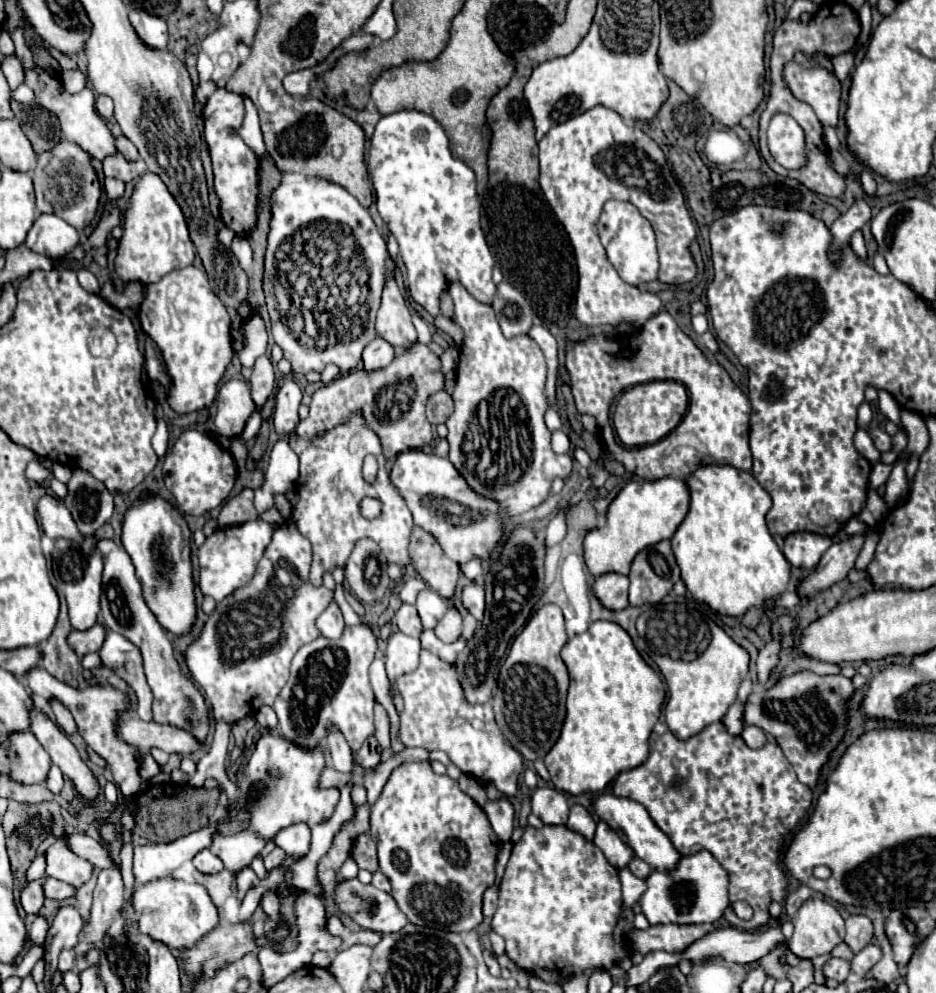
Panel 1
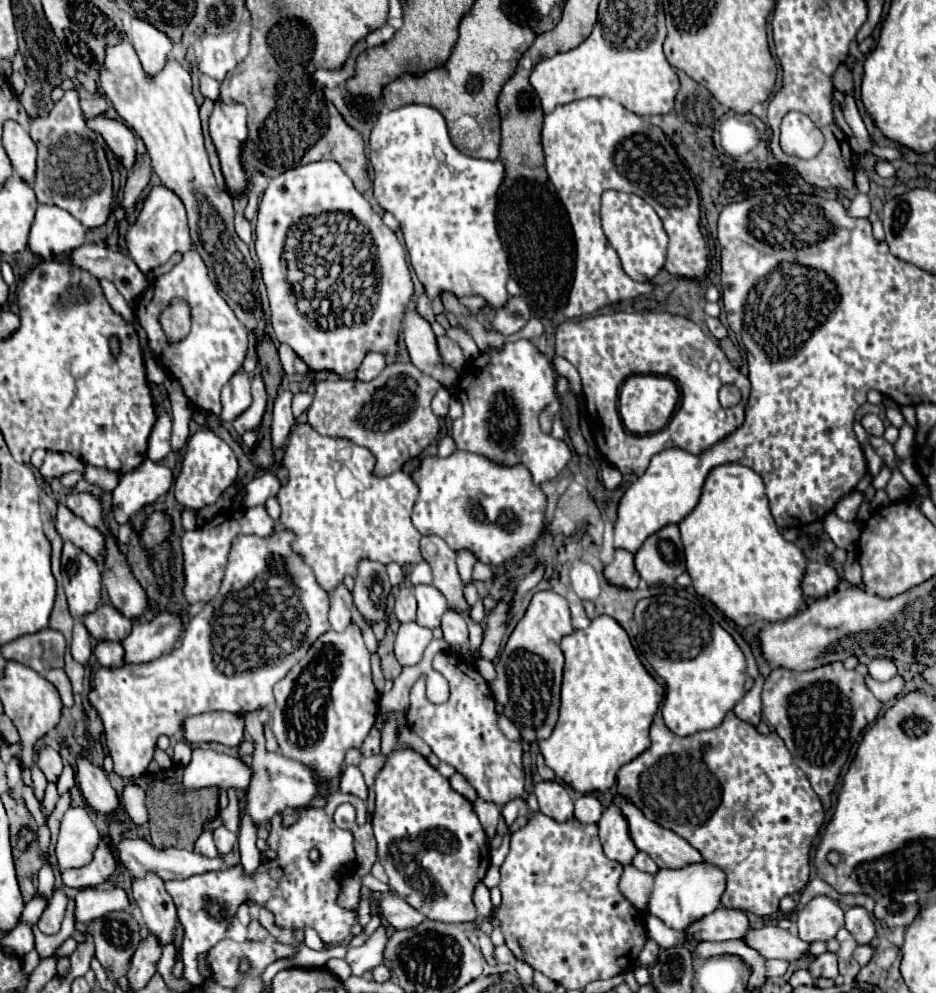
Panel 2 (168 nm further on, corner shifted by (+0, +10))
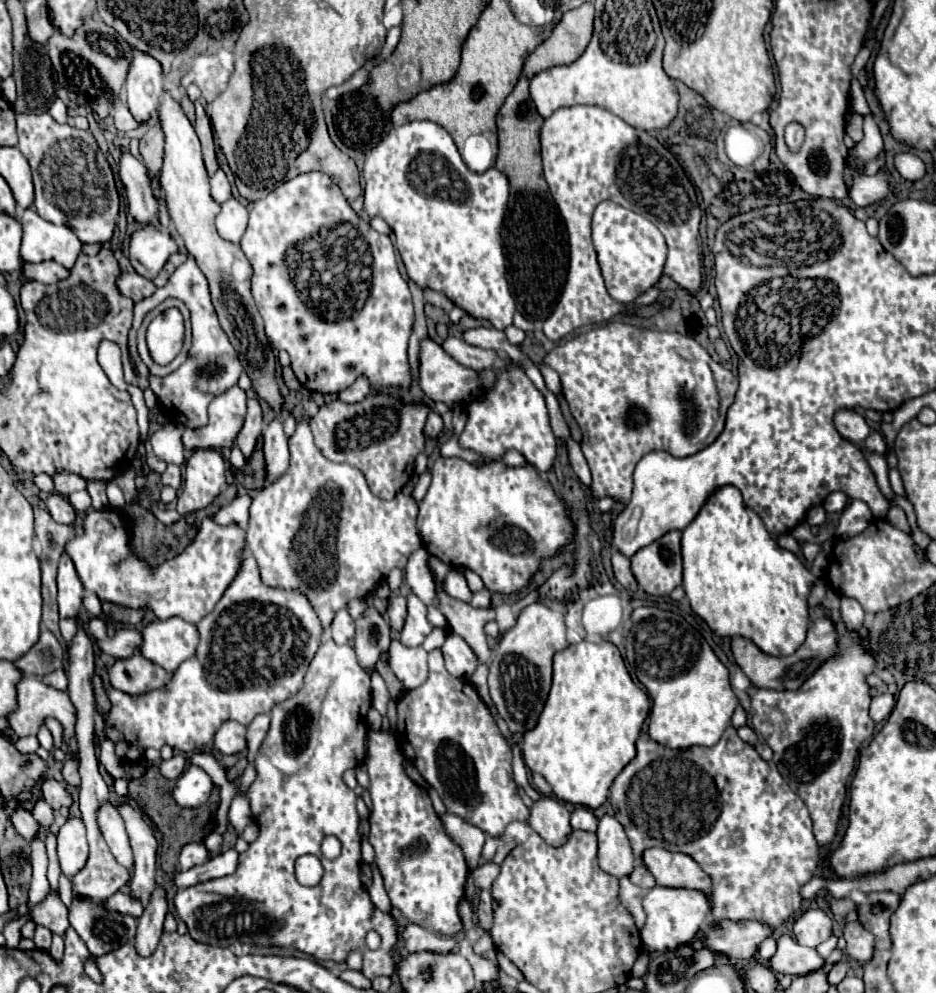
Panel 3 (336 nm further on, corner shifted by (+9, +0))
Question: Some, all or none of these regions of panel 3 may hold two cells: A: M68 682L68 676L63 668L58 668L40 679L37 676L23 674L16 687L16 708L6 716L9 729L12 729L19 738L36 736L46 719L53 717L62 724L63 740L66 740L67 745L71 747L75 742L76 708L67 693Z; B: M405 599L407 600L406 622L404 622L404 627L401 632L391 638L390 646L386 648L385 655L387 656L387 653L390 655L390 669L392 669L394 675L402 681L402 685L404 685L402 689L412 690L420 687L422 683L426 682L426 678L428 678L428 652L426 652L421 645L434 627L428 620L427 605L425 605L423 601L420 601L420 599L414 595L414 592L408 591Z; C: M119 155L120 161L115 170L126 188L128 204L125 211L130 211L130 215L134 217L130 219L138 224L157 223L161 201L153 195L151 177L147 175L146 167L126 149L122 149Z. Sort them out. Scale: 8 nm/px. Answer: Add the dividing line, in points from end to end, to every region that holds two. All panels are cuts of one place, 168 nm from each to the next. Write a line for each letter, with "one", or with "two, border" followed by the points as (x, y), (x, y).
A: two, border (39, 679), (57, 690), (66, 691)
B: two, border (397, 635), (407, 646), (420, 646)
C: one

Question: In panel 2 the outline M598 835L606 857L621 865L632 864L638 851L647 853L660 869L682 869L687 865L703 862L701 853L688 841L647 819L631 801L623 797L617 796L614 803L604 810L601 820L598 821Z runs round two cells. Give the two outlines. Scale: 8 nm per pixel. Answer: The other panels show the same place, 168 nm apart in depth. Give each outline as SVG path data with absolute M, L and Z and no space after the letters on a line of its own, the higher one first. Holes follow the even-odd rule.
M617 796L615 802L627 818L637 850L647 853L660 869L682 869L703 862L701 853L688 841L647 819L631 801Z
M615 801L604 810L598 821L598 835L606 857L621 865L632 864L638 852L637 846L631 838L627 818Z

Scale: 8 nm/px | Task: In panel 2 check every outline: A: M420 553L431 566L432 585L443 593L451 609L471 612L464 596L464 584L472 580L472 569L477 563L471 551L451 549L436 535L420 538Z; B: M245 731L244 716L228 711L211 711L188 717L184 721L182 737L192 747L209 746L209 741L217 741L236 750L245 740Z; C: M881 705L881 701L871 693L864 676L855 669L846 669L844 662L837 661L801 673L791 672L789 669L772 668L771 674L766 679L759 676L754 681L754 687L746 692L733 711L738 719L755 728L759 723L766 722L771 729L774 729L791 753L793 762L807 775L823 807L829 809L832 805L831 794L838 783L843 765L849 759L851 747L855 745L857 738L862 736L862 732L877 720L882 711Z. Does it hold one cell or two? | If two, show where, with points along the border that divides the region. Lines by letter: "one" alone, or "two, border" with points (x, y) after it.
A: two, border (456, 552), (455, 563), (463, 584)
B: one
C: two, border (764, 679), (760, 692), (760, 715), (762, 721)

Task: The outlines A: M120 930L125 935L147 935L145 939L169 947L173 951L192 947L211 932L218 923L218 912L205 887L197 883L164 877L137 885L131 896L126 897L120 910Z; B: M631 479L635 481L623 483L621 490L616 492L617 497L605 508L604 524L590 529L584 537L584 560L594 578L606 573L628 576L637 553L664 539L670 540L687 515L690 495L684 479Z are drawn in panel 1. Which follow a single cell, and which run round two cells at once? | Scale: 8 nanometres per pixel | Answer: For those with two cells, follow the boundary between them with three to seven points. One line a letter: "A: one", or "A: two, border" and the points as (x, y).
A: one
B: one

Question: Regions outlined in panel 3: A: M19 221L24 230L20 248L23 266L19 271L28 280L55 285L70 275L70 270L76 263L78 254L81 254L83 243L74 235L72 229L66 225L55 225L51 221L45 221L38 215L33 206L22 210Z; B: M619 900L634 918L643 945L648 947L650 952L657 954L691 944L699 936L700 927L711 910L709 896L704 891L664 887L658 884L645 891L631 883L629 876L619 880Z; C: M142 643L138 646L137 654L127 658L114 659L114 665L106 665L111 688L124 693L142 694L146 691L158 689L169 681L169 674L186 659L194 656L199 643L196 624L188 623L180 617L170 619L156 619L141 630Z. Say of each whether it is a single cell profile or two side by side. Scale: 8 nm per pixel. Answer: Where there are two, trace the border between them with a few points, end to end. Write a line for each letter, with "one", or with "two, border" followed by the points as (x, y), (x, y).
A: two, border (23, 262), (37, 263), (51, 259), (70, 269)
B: two, border (646, 891), (642, 897), (642, 907), (646, 917), (641, 930)
C: two, border (137, 654), (139, 653), (157, 664), (168, 674)

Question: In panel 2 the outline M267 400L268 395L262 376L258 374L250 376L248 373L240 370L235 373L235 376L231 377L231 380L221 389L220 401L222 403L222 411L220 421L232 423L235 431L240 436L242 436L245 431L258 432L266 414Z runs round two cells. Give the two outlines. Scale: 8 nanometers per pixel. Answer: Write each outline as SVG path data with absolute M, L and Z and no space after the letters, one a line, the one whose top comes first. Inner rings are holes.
M243 370L235 373L234 377L228 381L221 389L220 401L222 411L220 421L232 423L248 409L252 402L252 376Z
M258 374L252 375L251 393L252 402L250 407L246 409L243 414L239 415L232 424L240 436L242 436L245 431L258 432L263 424L268 395L262 376Z

